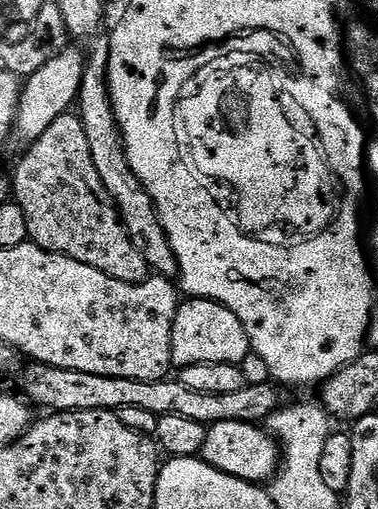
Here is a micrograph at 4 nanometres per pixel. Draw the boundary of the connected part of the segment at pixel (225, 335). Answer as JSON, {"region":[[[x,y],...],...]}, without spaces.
{"region":[[[186,299],[181,302],[176,311],[176,319],[172,323],[172,355],[171,362],[175,366],[195,365],[196,363],[228,363],[229,365],[241,365],[242,360],[252,352],[250,340],[236,315],[228,311],[215,301],[203,301],[201,299]]]}

